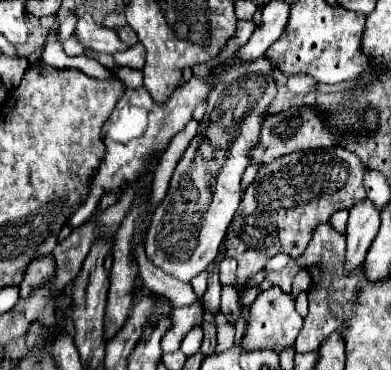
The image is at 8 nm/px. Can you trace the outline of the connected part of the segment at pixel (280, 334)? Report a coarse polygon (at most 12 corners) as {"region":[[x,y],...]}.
{"region":[[278,285],[252,303],[244,349],[280,353],[302,317]]}

